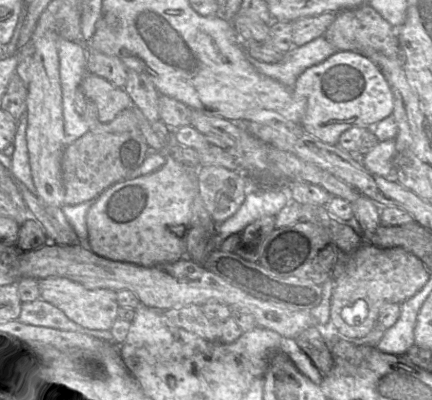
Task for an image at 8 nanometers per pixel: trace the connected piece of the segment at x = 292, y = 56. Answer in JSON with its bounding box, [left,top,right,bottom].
[246,36,340,88]

